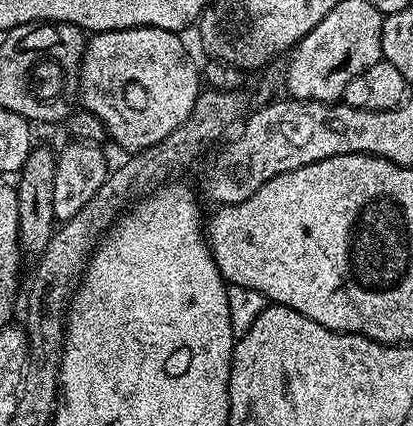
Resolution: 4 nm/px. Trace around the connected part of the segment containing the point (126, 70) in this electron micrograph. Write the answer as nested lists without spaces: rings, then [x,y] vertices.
[[[139,27],[121,28],[115,31],[94,33],[86,41],[84,60],[81,63],[80,70],[80,86],[78,88],[80,105],[82,106],[82,109],[89,110],[100,118],[108,133],[108,137],[111,140],[114,139],[119,145],[127,149],[127,152],[145,151],[147,148],[151,148],[158,144],[158,142],[165,140],[178,128],[178,126],[182,125],[183,122],[187,120],[191,114],[191,110],[194,109],[194,104],[201,91],[201,74],[198,65],[196,68],[181,38],[182,37],[178,33],[163,30],[162,28]]]

